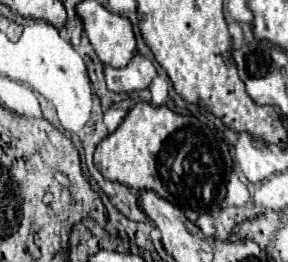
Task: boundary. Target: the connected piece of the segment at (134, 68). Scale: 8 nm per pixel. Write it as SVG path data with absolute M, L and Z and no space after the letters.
M135 54L125 68L105 66L107 88L113 92L139 92L143 88L149 88L155 76L155 66L141 54Z

